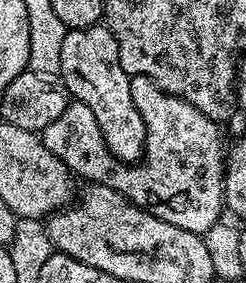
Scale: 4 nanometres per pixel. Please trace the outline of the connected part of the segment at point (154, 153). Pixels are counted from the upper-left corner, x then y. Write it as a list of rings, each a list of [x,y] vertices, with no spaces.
[[[133,76],[130,79],[130,94],[134,98],[134,106],[138,106],[138,114],[142,114],[142,122],[146,126],[146,142],[144,155],[134,164],[123,164],[106,146],[102,138],[102,130],[98,130],[98,122],[94,122],[94,114],[90,114],[90,106],[79,102],[70,102],[50,126],[39,132],[39,138],[61,162],[71,170],[73,177],[92,180],[93,185],[101,184],[118,194],[122,194],[137,208],[154,214],[174,226],[182,226],[182,230],[190,230],[203,234],[210,230],[210,226],[221,223],[220,212],[224,206],[224,158],[226,143],[220,133],[221,125],[215,120],[206,118],[202,110],[190,106],[182,98],[164,92],[150,78]]]

